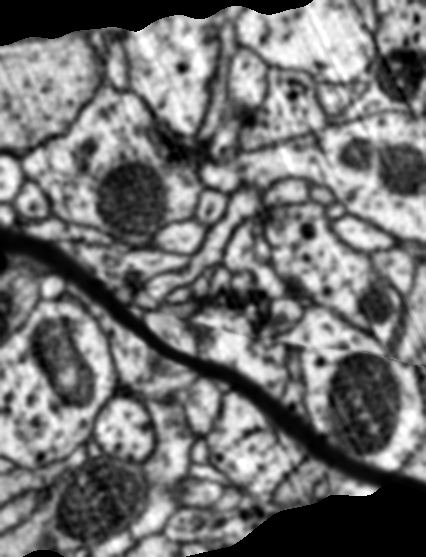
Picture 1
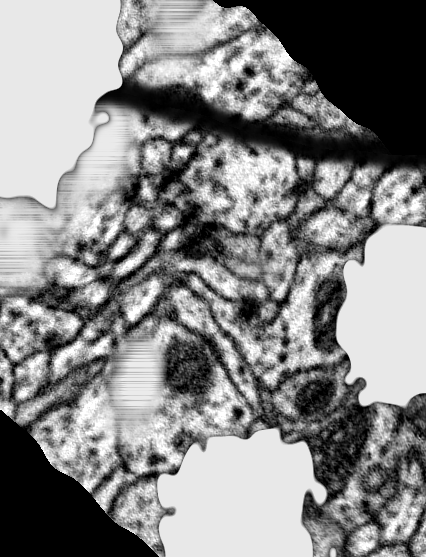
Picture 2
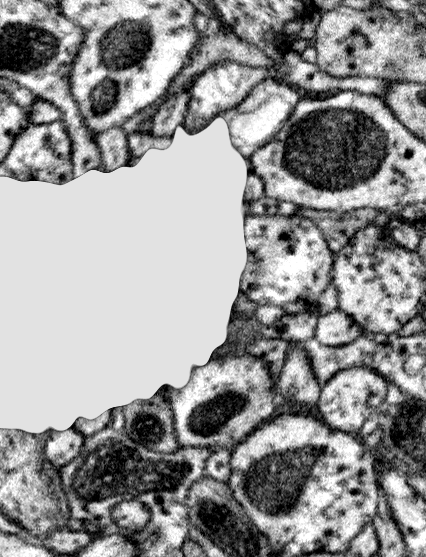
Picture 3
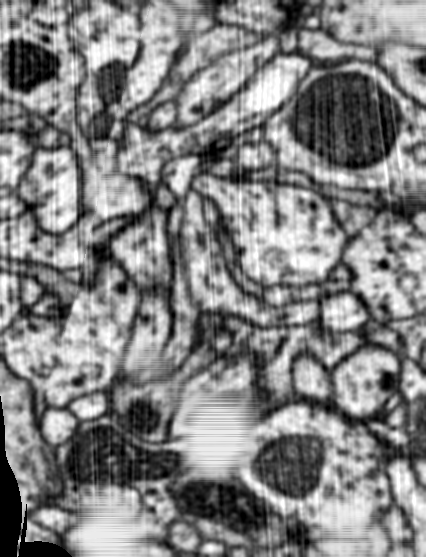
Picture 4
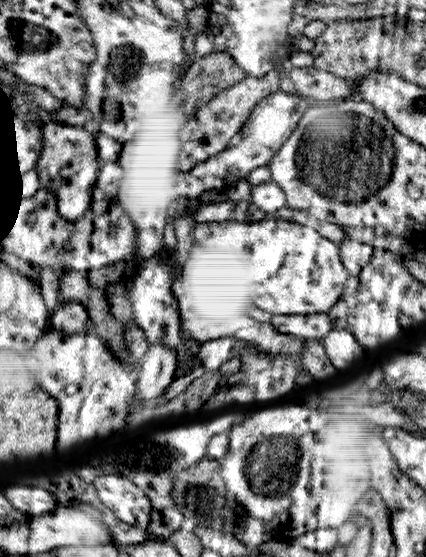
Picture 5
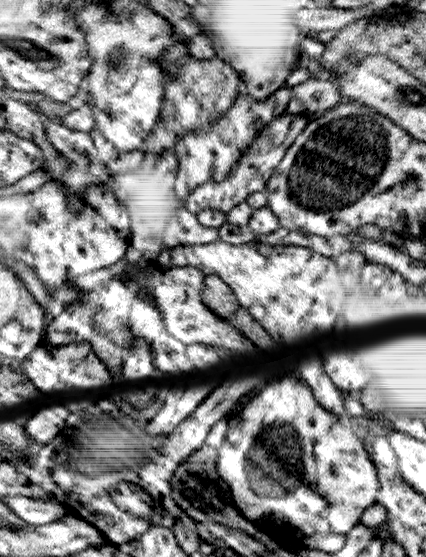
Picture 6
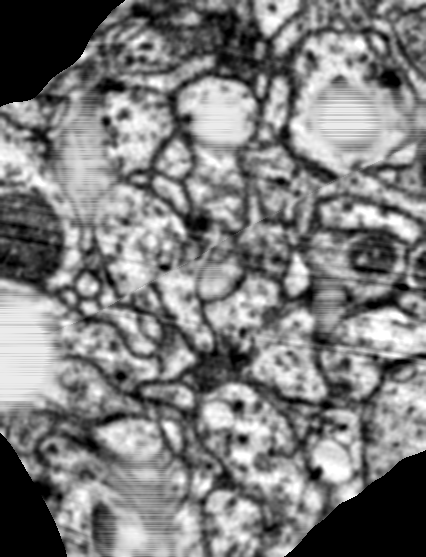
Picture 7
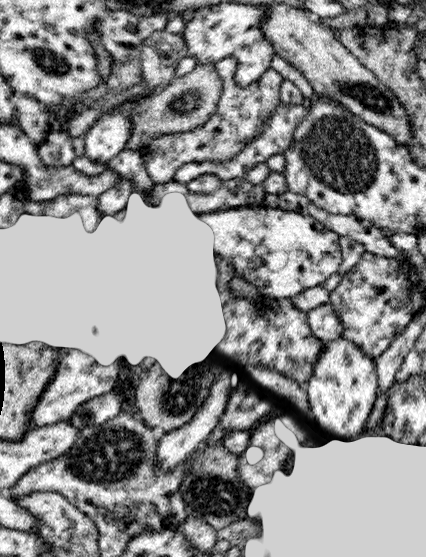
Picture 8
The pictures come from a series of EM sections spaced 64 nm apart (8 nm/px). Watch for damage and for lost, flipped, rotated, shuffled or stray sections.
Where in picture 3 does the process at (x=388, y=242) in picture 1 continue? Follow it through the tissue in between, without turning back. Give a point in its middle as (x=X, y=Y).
(x=169, y=117)

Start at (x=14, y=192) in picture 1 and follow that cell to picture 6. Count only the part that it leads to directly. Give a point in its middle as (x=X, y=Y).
(x=47, y=422)

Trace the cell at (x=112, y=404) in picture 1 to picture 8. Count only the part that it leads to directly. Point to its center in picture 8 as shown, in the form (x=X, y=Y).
(x=345, y=381)

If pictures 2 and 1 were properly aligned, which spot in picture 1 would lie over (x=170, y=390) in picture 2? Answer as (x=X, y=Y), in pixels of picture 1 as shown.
(x=130, y=174)

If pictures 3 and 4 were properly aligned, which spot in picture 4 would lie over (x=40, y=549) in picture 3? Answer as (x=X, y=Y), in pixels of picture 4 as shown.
(x=44, y=527)

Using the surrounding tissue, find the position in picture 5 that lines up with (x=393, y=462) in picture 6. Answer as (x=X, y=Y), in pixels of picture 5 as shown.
(x=381, y=453)

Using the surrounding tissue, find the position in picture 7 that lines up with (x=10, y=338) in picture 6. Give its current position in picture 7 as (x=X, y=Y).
(x=348, y=434)

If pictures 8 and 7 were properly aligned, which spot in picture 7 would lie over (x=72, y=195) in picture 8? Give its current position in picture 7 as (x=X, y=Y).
(x=200, y=438)

